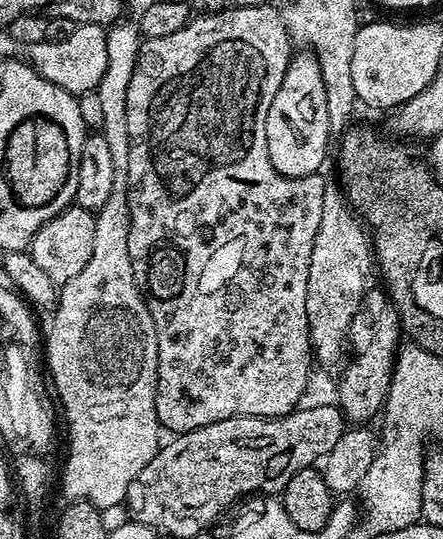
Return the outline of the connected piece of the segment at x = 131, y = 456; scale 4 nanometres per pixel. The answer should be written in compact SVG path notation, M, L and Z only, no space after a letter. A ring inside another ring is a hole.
M121 20L108 27L107 72L103 72L103 80L99 80L95 92L99 96L103 111L103 124L99 133L107 140L111 152L115 184L111 187L107 204L103 204L103 208L96 211L91 260L87 260L83 272L79 272L75 280L67 280L60 287L55 309L52 311L53 323L49 326L49 334L47 330L43 338L47 374L51 379L52 389L57 389L57 394L61 397L61 406L65 409L66 420L69 421L69 455L65 458L65 475L61 478L61 490L74 503L89 502L99 511L124 503L128 485L156 456L159 449L159 423L155 412L159 344L155 320L151 320L151 312L140 288L137 287L129 251L131 136L127 136L127 84L131 84L131 72L135 70L135 60L141 50L141 44L142 39L134 23L132 26L127 20Z

